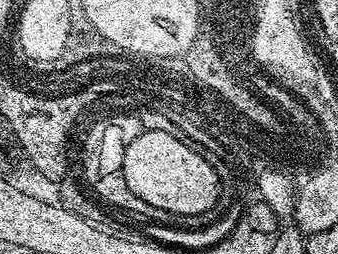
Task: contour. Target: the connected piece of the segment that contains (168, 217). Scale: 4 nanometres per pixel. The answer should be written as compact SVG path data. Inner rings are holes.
M134 116L128 118L115 118L101 126L96 126L94 134L91 134L91 142L88 143L90 160L87 164L88 177L92 183L100 190L98 201L100 203L108 202L111 206L116 206L119 210L124 210L127 214L136 214L139 218L144 218L144 223L153 226L164 226L165 228L181 228L182 230L196 230L205 228L218 220L220 211L218 209L197 212L196 214L178 214L177 212L165 212L161 208L153 208L153 204L145 204L137 192L129 188L129 184L122 178L116 180L106 180L115 175L122 175L123 165L125 164L125 152L127 146L137 140L137 136L143 134L139 121Z

